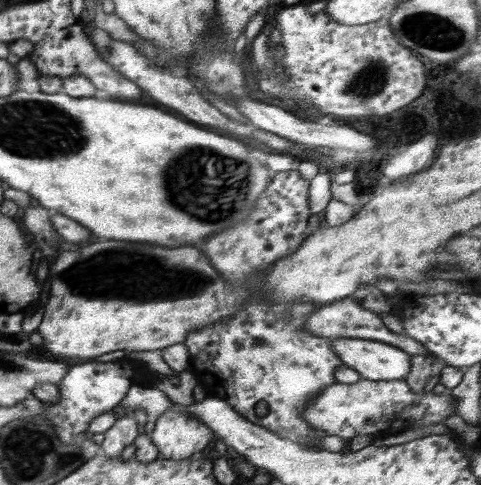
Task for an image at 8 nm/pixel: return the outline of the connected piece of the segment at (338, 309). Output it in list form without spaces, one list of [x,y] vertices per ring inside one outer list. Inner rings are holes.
[[[352,295],[343,299],[333,301],[327,305],[321,305],[303,324],[303,329],[317,335],[318,337],[333,338],[367,338],[369,340],[377,340],[391,344],[397,348],[401,348],[403,352],[407,352],[410,356],[413,354],[425,354],[430,356],[429,349],[425,348],[423,344],[417,342],[410,336],[392,332],[389,328],[385,327],[382,317],[367,308],[364,308]]]

